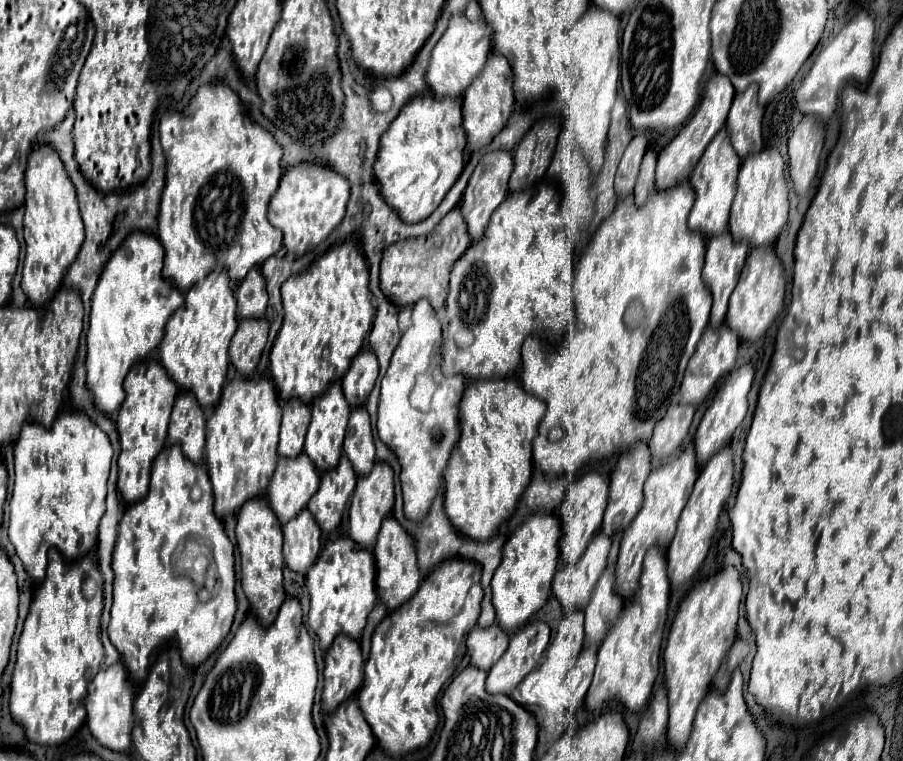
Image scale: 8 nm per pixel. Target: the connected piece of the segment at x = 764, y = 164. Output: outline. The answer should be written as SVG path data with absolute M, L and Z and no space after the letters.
M767 146L757 154L749 154L741 162L737 176L737 194L731 204L729 232L735 240L747 240L751 246L771 246L775 244L781 228L787 222L787 182L785 182L785 164L781 154Z

